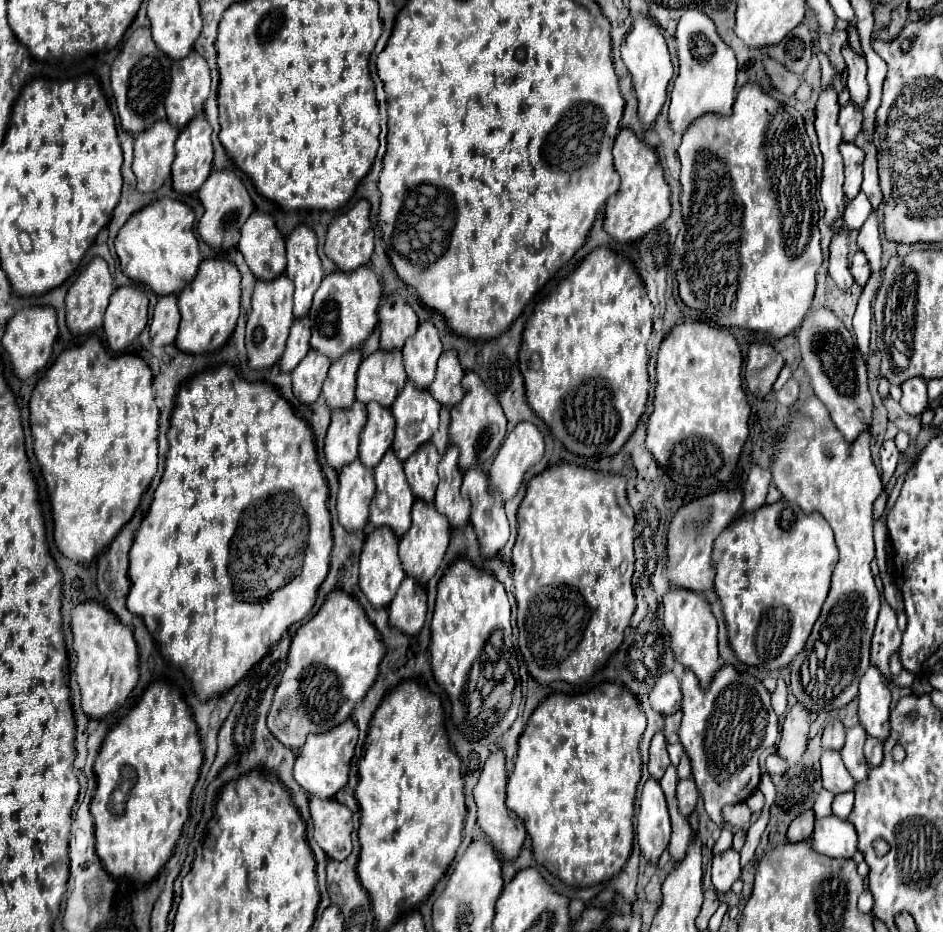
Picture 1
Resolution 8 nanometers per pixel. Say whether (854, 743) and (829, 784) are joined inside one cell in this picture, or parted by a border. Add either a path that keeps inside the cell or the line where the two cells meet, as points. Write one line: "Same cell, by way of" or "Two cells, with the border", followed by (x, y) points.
Two cells, with the border (840, 751), (843, 762), (845, 763), (847, 770), (851, 773), (851, 776), (853, 777), (853, 780), (855, 780), (856, 783)

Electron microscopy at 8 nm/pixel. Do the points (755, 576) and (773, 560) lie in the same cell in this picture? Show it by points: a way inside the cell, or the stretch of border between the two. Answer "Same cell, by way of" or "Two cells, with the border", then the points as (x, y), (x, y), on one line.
Same cell, by way of (761, 566)

